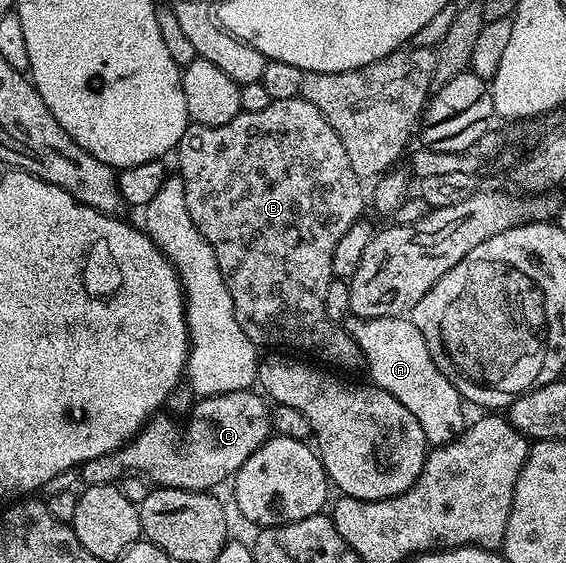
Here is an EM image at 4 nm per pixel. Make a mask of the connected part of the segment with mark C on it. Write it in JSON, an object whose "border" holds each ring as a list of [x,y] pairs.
{"border":[[[248,389],[200,398],[199,404],[196,402],[190,408],[191,420],[184,435],[169,416],[156,414],[119,450],[84,463],[82,482],[87,485],[115,483],[126,471],[140,471],[160,487],[210,492],[218,483],[226,479],[228,482],[253,452],[272,438],[272,408],[267,408],[268,400],[262,394],[255,393]]]}

